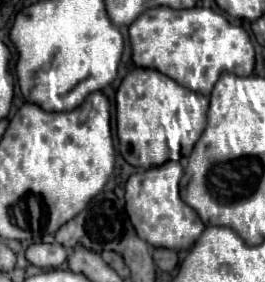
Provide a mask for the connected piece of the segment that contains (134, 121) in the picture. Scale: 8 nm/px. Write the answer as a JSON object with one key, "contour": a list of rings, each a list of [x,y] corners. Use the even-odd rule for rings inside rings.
{"contour":[[[130,71],[122,79],[116,93],[116,123],[122,157],[138,169],[150,169],[152,165],[160,165],[160,161],[180,161],[182,157],[188,157],[206,127],[208,107],[207,97],[178,85],[174,79],[162,75],[160,71]],[[152,89],[158,91],[154,93]]]}

